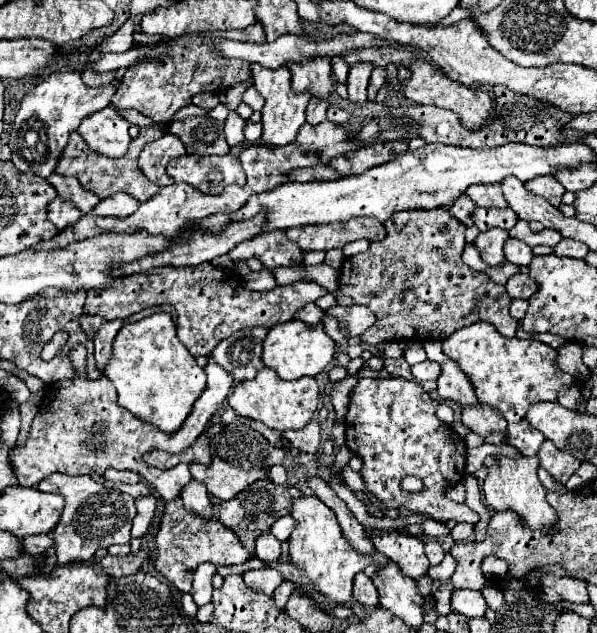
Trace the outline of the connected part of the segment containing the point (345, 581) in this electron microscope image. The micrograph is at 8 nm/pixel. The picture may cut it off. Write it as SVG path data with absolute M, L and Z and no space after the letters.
M302 496L302 498L294 500L290 516L298 520L298 526L294 528L294 532L290 534L290 540L288 540L290 562L308 580L310 588L324 600L330 600L332 604L342 606L352 598L352 580L366 566L370 566L370 564L380 566L390 561L380 552L376 552L372 556L354 552L340 532L336 514L316 496Z

